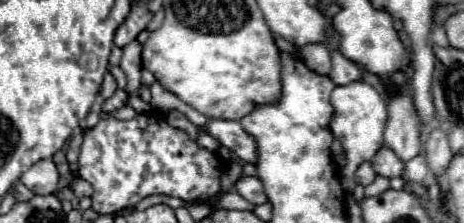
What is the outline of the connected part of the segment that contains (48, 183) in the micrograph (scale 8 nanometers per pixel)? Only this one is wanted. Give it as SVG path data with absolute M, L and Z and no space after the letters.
M44 159L44 161L38 161L36 165L32 165L20 179L28 189L32 189L34 193L38 195L50 195L50 193L56 193L58 191L58 181L60 181L60 175L58 175L58 169L54 165L52 159Z

